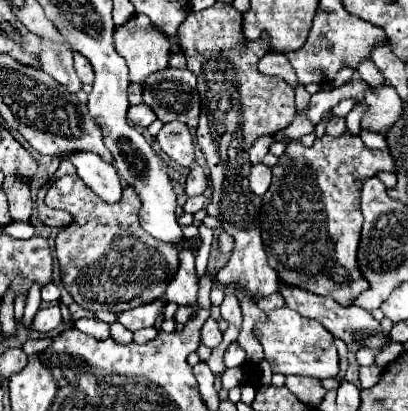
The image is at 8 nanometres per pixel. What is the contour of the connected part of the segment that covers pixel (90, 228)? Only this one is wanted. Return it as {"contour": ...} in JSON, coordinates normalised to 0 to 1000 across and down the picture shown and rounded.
{"contour":[[[157,426],[123,450],[113,499],[157,509],[181,528],[167,552],[147,557],[132,606],[152,689],[201,752],[299,762],[402,723],[441,645],[431,601],[373,582],[343,552],[343,479],[324,455],[304,455],[289,494],[255,494],[191,426]]]}

